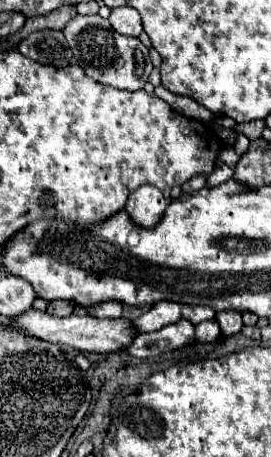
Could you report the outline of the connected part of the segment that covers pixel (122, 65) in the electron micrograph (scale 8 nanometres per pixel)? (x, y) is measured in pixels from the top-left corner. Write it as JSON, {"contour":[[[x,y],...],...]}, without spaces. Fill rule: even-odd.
{"contour":[[[75,16],[65,28],[63,34],[67,38],[69,48],[73,50],[75,60],[85,70],[85,74],[101,84],[119,88],[119,90],[141,90],[143,84],[149,80],[153,64],[149,60],[149,50],[141,44],[139,38],[117,34],[109,20],[95,16]]]}

